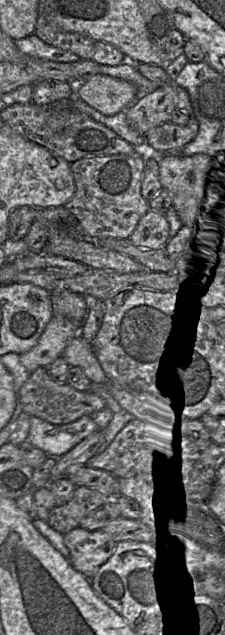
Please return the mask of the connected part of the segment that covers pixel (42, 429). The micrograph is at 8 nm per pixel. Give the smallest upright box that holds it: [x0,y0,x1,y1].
[26,416,97,457]

